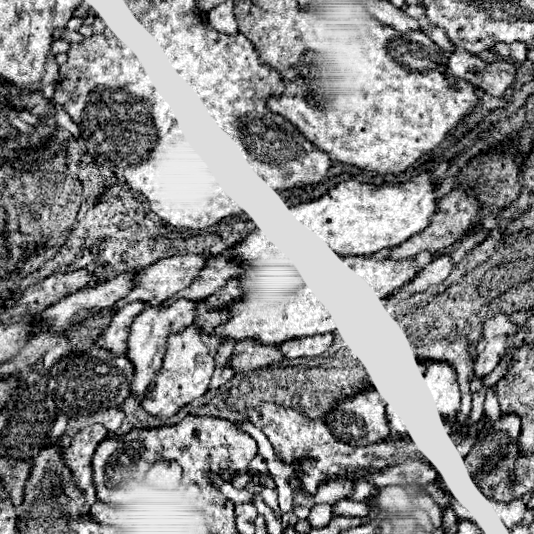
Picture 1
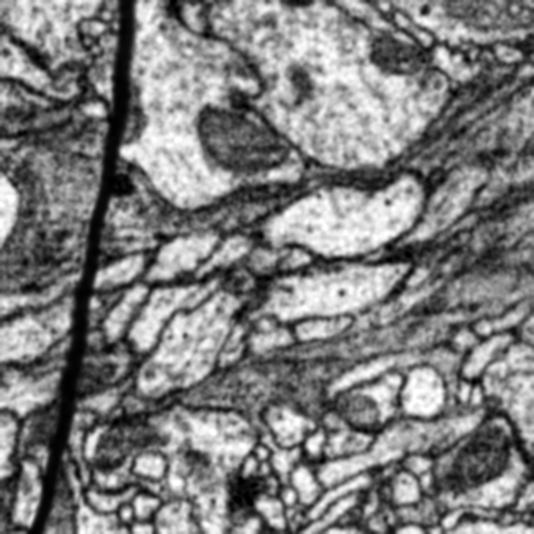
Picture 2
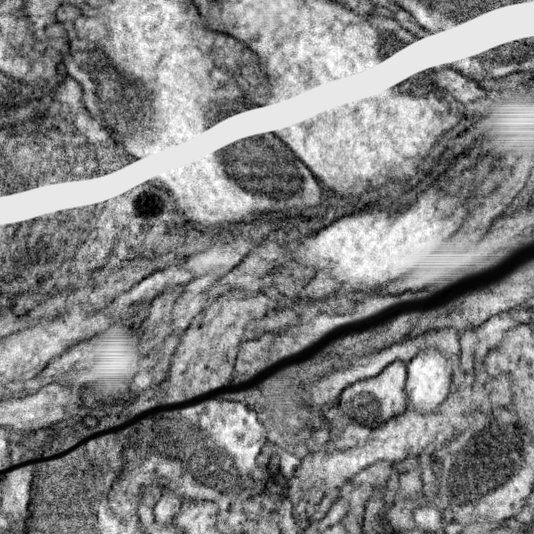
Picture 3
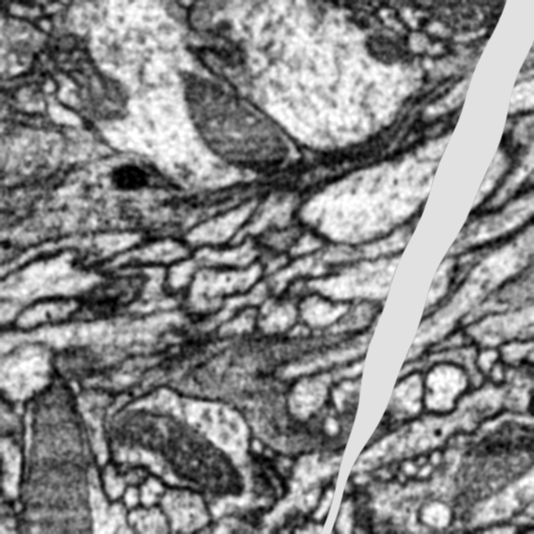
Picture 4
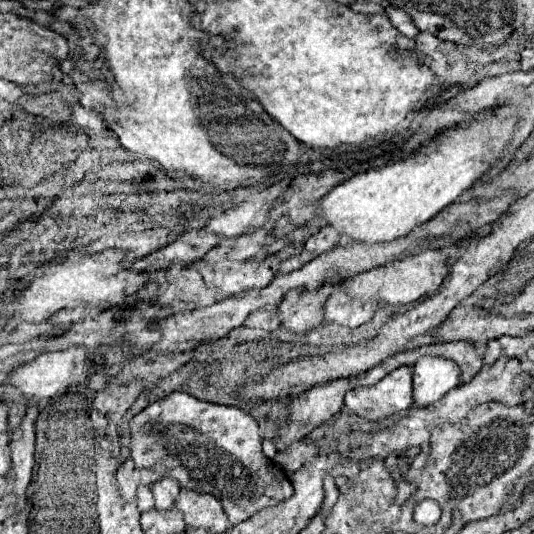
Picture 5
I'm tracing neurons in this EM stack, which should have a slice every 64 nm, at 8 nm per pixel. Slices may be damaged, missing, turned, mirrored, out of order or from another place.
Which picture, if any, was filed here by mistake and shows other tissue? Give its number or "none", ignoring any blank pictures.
none

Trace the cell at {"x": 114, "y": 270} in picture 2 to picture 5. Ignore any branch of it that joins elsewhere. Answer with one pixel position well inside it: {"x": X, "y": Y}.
{"x": 195, "y": 245}

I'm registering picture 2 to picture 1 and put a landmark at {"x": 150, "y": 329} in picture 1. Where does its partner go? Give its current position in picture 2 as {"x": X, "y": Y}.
{"x": 146, "y": 321}

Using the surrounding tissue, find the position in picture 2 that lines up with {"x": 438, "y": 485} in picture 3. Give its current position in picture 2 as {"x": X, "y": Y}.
{"x": 433, "y": 479}

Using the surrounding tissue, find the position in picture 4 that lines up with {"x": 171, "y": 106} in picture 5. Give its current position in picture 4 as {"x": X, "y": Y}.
{"x": 157, "y": 101}

